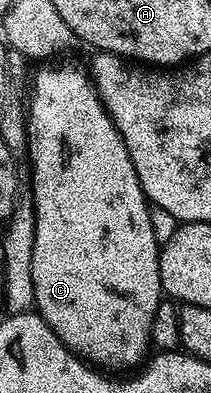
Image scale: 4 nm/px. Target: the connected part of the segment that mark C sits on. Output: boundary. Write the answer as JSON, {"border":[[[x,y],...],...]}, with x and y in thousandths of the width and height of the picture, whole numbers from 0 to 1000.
{"border":[[[209,163],[209,165],[204,165],[204,168],[199,168],[199,170],[185,170],[185,173],[204,173],[204,170],[209,170],[209,176],[185,176],[185,178],[175,178],[175,181],[171,181],[171,186],[166,186],[166,198],[156,198],[156,201],[152,201],[152,206],[147,206],[147,260],[137,260],[137,262],[133,262],[133,267],[128,267],[128,277],[123,277],[123,275],[118,275],[118,305],[123,305],[123,310],[128,310],[128,364],[123,364],[123,372],[118,372],[118,392],[123,392],[123,389],[128,389],[128,399],[133,399],[133,405],[137,405],[137,407],[147,407],[147,501],[152,501],[152,504],[147,504],[147,501],[142,501],[142,509],[147,509],[147,511],[152,511],[152,514],[156,514],[156,519],[161,519],[161,527],[166,527],[166,606],[161,606],[161,608],[156,608],[156,649],[152,649],[152,651],[147,651],[147,735],[152,735],[152,738],[156,738],[156,740],[161,740],[161,743],[166,743],[166,774],[161,774],[161,784],[166,784],[166,786],[171,786],[171,789],[175,789],[175,794],[180,794],[180,799],[185,799],[185,804],[194,804],[194,807],[204,807],[204,809],[209,809],[209,812],[213,812],[213,822],[232,822],[232,832],[251,832],[251,842],[256,842],[256,845],[261,845],[261,850],[265,850],[265,852],[270,852],[270,863],[289,863],[289,873],[308,873],[308,875],[313,875],[313,878],[322,878],[322,883],[327,883],[327,885],[332,885],[332,888],[336,888],[336,891],[346,891],[346,896],[355,896],[355,901],[365,901],[365,903],[370,903],[370,908],[389,908],[389,911],[393,911],[393,916],[398,916],[398,919],[408,919],[408,921],[417,921],[417,924],[427,924],[427,926],[436,926],[436,929],[445,929],[445,931],[455,931],[455,934],[464,934],[464,936],[469,936],[469,939],[474,939],[474,941],[488,941],[488,944],[621,944],[621,941],[635,941],[635,939],[640,939],[640,936],[645,936],[645,934],[659,934],[659,931],[673,931],[673,929],[678,929],[678,926],[682,926],[682,921],[692,921],[692,919],[697,919],[697,916],[701,916],[701,908],[706,908],[706,896],[701,896],[701,898],[697,898],[697,888],[701,888],[701,891],[706,891],[706,880],[711,880],[711,878],[716,878],[716,835],[720,835],[720,832],[725,832],[725,791],[744,791],[744,781],[749,781],[749,779],[754,779],[754,771],[758,771],[758,763],[763,763],[763,758],[768,758],[768,756],[773,756],[773,753],[777,753],[777,740],[773,740],[773,723],[768,723],[768,720],[763,720],[763,700],[758,700],[758,697],[754,697],[754,636],[758,636],[758,631],[763,631],[763,626],[758,626],[758,618],[754,618],[754,613],[749,613],[749,608],[739,608],[739,606],[735,606],[735,590],[730,590],[730,588],[725,588],[725,567],[720,567],[720,565],[716,565],[716,522],[711,522],[711,519],[706,519],[706,514],[701,514],[701,506],[697,506],[697,499],[687,499],[687,496],[682,496],[682,494],[678,494],[678,478],[673,478],[673,476],[668,476],[668,466],[664,466],[664,463],[659,463],[659,458],[654,458],[654,455],[649,455],[649,435],[645,435],[645,433],[640,433],[640,427],[635,427],[635,425],[630,425],[630,405],[611,405],[611,384],[607,384],[607,382],[602,382],[602,377],[597,377],[597,374],[592,374],[592,354],[573,354],[573,344],[569,344],[569,341],[564,341],[564,336],[559,336],[559,333],[555,333],[555,323],[550,323],[550,321],[545,321],[545,316],[540,316],[540,313],[536,313],[536,303],[531,303],[531,300],[526,300],[526,298],[521,298],[521,293],[517,293],[517,290],[512,290],[512,288],[507,288],[507,277],[502,277],[502,272],[498,272],[498,270],[488,270],[488,254],[479,254],[479,249],[474,249],[474,247],[469,247],[469,234],[460,234],[460,232],[455,232],[455,226],[450,226],[450,216],[445,216],[445,211],[436,211],[436,206],[431,206],[431,188],[427,188],[427,183],[417,183],[417,178],[412,178],[412,176],[408,176],[408,173],[393,173],[393,176],[370,176],[370,170],[365,170],[365,168],[355,168],[355,165],[223,165],[223,168],[218,168],[218,165],[223,165],[223,163]]]}

